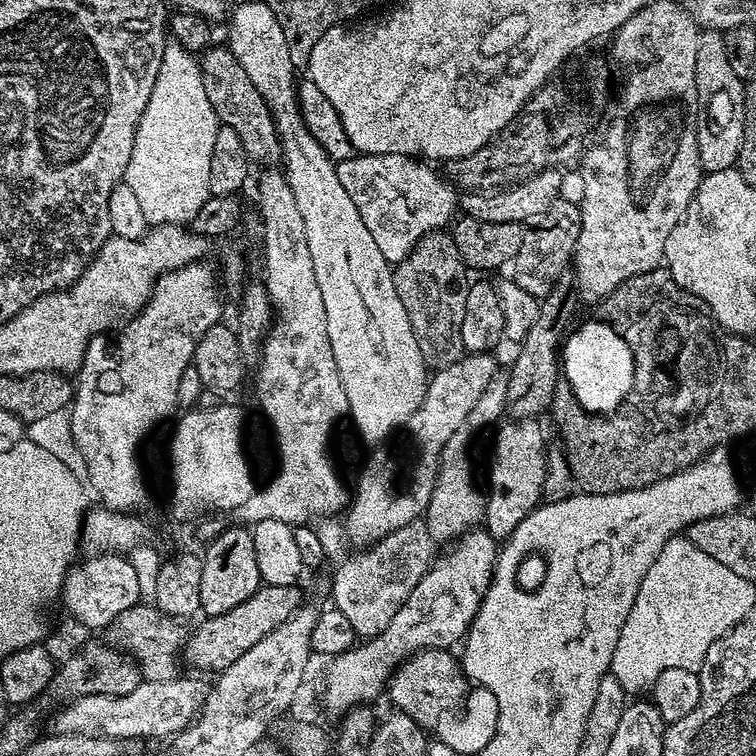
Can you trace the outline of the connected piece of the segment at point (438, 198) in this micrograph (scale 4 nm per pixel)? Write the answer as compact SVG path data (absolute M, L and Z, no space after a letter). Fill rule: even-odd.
M353 154L348 160L336 164L338 182L342 182L346 194L350 194L354 206L358 206L358 214L362 214L362 222L366 222L366 230L370 230L374 242L378 242L378 250L382 250L382 258L386 258L393 266L410 255L423 236L447 229L457 215L457 189L447 176L437 169L436 173L432 168L435 167L423 159L402 154L374 154L373 156Z

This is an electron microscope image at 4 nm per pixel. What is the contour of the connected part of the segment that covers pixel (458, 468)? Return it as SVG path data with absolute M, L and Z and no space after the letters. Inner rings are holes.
M507 379L492 380L490 386L486 386L486 390L482 392L482 398L478 398L478 402L474 402L474 410L470 410L470 414L466 414L466 422L462 422L462 426L458 426L458 430L454 430L450 442L446 442L446 446L442 446L438 478L434 482L434 494L430 494L430 506L422 517L423 523L428 526L430 538L437 545L444 543L447 545L449 542L459 540L465 532L472 531L481 523L485 497L482 495L481 485L479 488L475 478L472 477L472 456L468 451L472 448L472 439L483 428L490 427L489 429L491 429L501 419L499 416L505 415L508 406L506 402L507 389Z

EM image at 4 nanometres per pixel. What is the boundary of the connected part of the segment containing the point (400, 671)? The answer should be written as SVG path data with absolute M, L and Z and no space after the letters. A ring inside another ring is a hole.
M426 648L422 652L415 652L398 665L388 680L386 696L392 699L391 707L397 712L405 712L421 728L433 733L439 730L439 717L443 715L444 708L452 704L452 696L458 696L470 686L462 675L461 663L452 654L447 648Z

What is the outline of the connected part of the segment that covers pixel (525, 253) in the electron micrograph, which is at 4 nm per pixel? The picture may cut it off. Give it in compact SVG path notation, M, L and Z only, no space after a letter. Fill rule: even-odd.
M561 198L547 208L541 216L536 217L524 228L522 246L518 246L518 254L510 262L511 279L515 280L526 294L543 298L554 290L554 282L566 271L569 271L576 254L576 243L580 233L580 206L572 204L567 198Z

